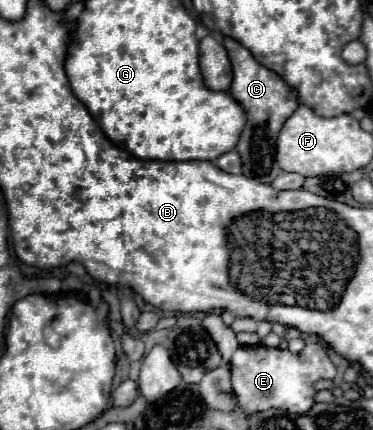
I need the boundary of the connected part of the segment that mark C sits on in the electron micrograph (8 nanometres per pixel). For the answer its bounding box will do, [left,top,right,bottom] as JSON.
[224,38,298,182]

